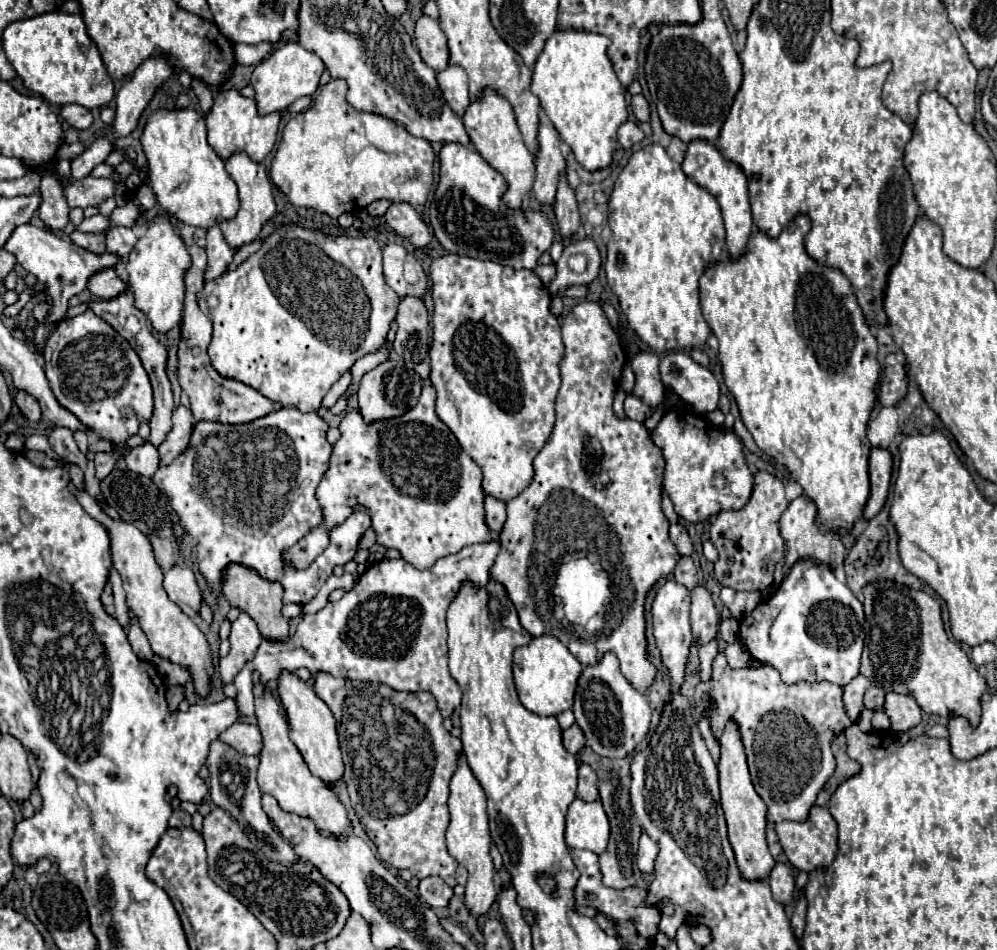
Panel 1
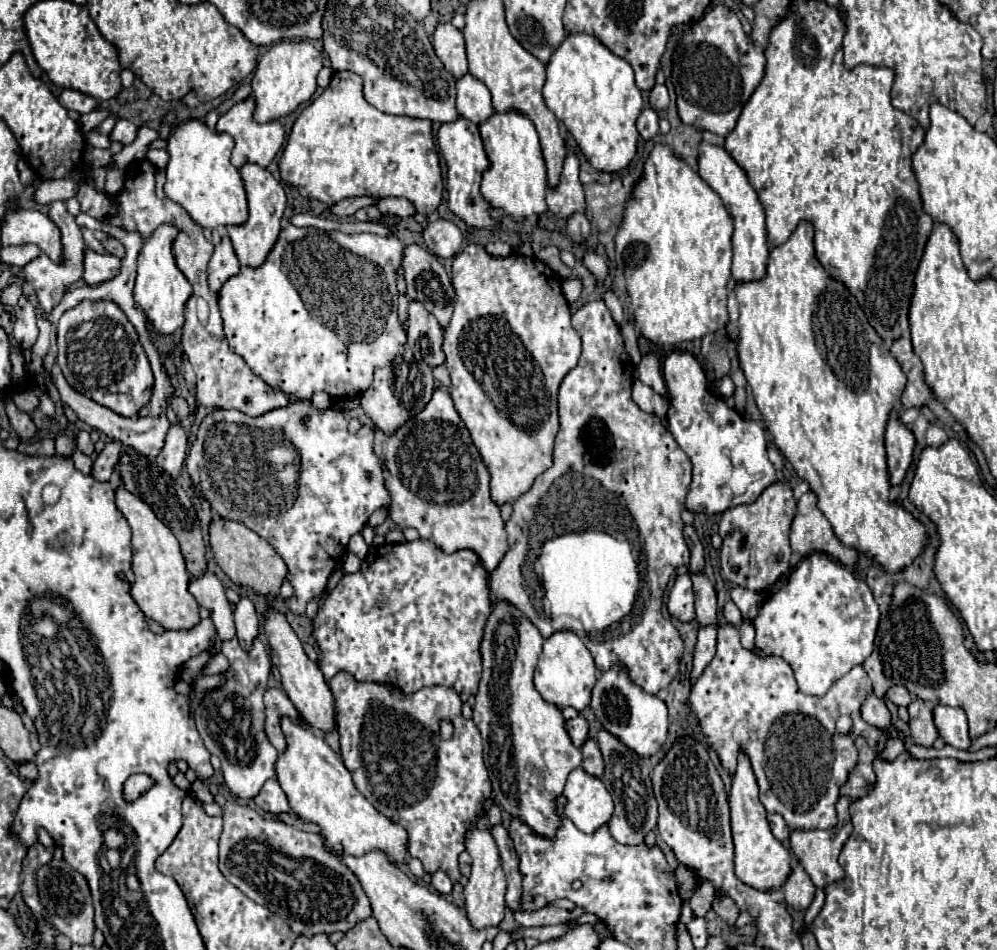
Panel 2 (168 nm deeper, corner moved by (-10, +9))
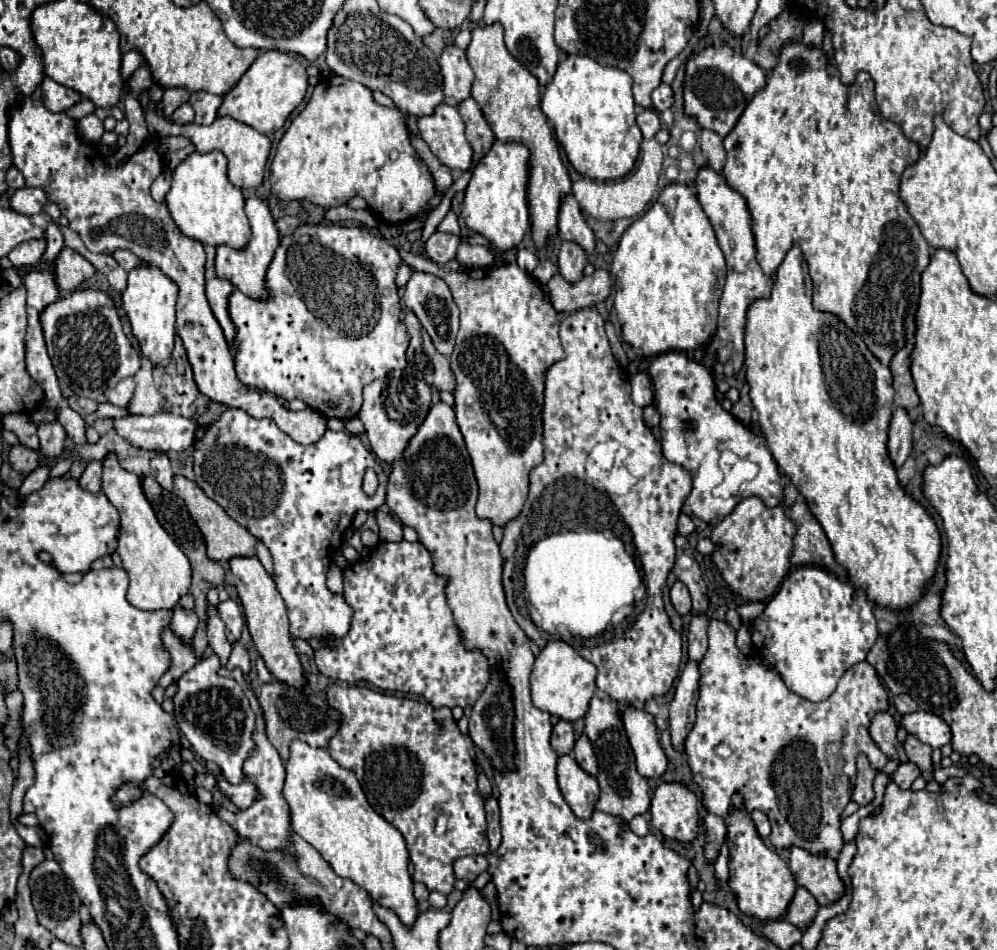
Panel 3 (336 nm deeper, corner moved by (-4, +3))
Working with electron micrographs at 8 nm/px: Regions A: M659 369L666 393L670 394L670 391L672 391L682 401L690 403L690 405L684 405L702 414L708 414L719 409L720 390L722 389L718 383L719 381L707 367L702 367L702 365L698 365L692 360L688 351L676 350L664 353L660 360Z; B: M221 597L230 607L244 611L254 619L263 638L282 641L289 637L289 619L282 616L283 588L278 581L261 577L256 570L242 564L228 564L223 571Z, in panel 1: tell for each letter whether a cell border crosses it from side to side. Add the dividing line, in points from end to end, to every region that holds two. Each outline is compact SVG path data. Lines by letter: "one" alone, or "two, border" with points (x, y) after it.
A: one
B: one

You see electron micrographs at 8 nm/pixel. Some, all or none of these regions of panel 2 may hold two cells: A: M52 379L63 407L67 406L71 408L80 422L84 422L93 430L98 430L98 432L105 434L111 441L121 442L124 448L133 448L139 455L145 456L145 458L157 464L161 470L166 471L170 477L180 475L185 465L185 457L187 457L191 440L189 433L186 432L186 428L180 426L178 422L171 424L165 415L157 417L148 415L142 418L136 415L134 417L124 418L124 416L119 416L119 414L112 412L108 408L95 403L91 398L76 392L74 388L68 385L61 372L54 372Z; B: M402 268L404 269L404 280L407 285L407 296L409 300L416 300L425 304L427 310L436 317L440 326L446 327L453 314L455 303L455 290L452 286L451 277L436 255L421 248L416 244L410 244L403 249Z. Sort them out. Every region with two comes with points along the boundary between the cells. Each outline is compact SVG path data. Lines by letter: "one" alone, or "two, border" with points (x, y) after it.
A: two, border (171, 424), (167, 429), (163, 445), (154, 461)
B: one

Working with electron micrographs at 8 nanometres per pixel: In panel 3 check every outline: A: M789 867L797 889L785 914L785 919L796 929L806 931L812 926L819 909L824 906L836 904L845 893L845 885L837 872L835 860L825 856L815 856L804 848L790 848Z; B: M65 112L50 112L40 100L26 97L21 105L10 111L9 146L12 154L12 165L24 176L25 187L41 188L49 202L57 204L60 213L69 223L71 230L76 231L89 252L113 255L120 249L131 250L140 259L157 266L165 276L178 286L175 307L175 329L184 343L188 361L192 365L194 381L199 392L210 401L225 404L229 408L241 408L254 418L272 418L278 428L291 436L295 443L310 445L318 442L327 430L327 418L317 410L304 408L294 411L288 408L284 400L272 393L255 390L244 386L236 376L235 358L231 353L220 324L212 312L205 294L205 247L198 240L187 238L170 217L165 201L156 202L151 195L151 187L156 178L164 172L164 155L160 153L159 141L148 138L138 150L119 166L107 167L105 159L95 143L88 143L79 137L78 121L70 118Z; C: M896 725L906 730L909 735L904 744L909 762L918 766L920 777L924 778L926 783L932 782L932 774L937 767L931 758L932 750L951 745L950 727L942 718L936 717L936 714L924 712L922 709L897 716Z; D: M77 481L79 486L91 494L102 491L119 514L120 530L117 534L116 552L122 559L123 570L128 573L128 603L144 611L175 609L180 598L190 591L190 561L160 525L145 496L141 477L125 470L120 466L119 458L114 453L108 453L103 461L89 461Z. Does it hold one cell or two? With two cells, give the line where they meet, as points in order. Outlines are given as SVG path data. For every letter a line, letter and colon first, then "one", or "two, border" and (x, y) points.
A: two, border (797, 887), (803, 887), (821, 906)
B: one
C: two, border (909, 735), (915, 735), (932, 749)
D: two, border (102, 461), (100, 476), (101, 490)

